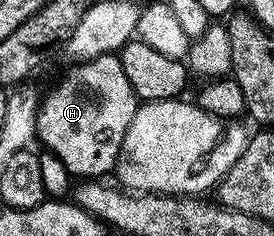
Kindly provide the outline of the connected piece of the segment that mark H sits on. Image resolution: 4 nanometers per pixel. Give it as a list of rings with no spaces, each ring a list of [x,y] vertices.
[[[104,55],[78,62],[50,93],[45,93],[38,110],[37,139],[47,152],[56,154],[74,178],[106,178],[118,167],[126,132],[140,111],[140,101],[124,74],[117,55]]]

